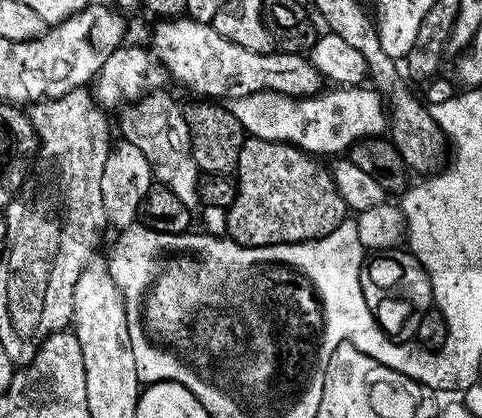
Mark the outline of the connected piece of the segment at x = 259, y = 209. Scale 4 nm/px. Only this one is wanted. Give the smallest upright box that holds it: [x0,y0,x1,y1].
[227,136,349,246]

